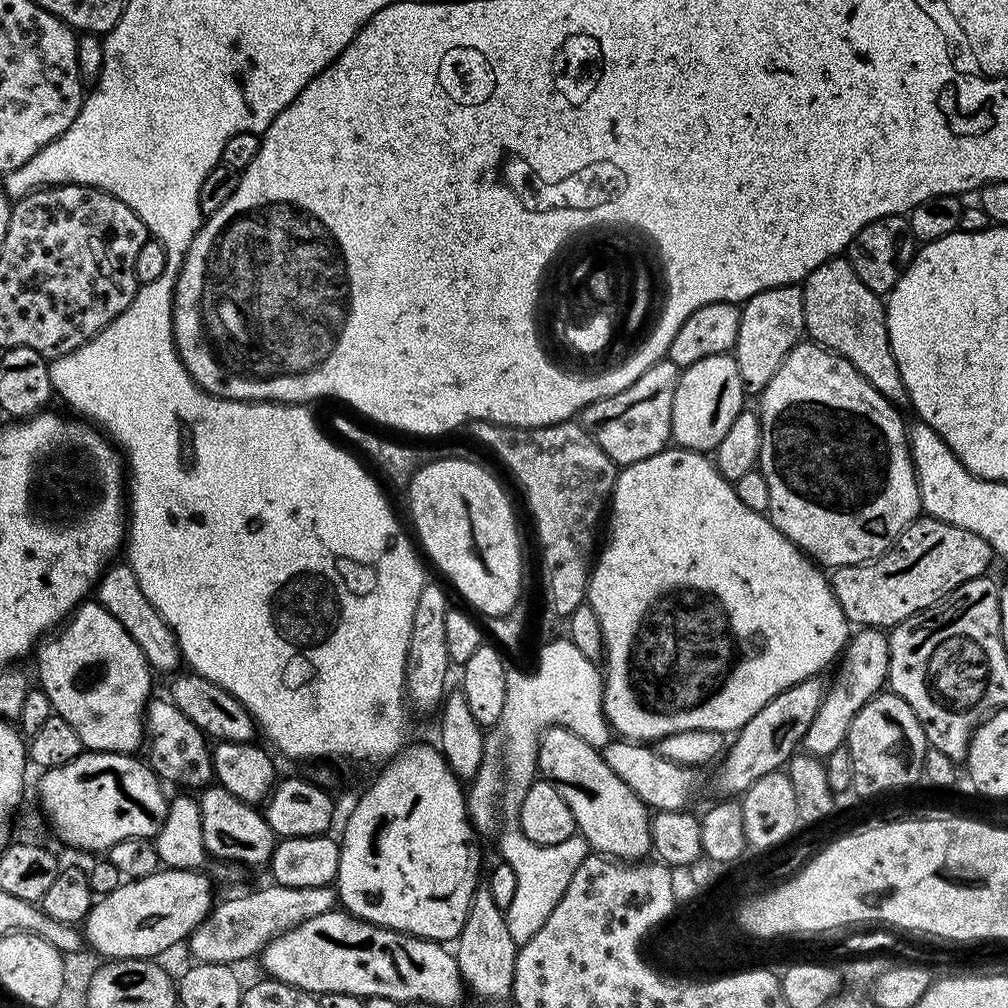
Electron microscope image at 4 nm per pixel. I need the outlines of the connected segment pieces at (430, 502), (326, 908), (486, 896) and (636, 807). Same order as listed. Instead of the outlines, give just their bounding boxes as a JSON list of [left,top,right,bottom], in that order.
[[406,459,520,616],[186,882,338,965],[454,887,517,1001],[536,727,653,862]]

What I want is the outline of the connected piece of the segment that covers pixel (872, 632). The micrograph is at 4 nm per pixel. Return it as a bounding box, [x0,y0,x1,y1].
[802,628,888,758]

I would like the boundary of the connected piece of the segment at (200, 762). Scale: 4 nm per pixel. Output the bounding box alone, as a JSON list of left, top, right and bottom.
[146,699,214,790]

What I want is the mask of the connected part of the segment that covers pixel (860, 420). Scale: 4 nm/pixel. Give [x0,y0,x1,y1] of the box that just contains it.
[758,342,922,570]

